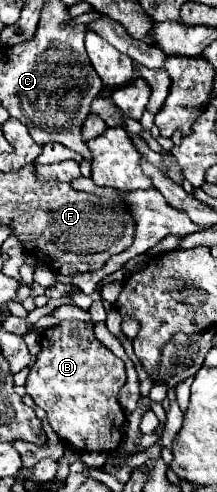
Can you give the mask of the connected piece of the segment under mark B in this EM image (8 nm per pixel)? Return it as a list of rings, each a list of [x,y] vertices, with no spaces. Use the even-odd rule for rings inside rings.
[[[62,321],[40,335],[42,351],[32,365],[26,379],[26,393],[34,399],[38,407],[42,407],[48,415],[48,423],[56,431],[56,435],[68,443],[76,451],[114,451],[122,441],[122,427],[126,415],[118,403],[118,391],[126,383],[124,361],[118,359],[106,345],[102,345],[94,335],[94,323],[82,321]]]

